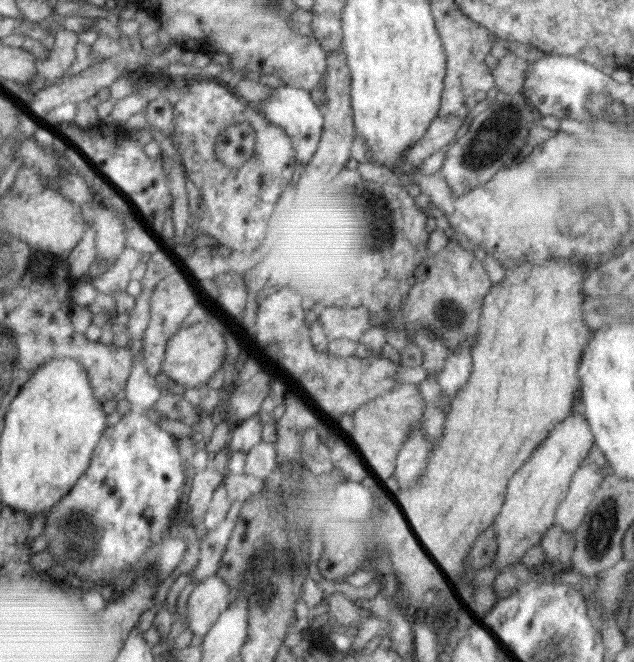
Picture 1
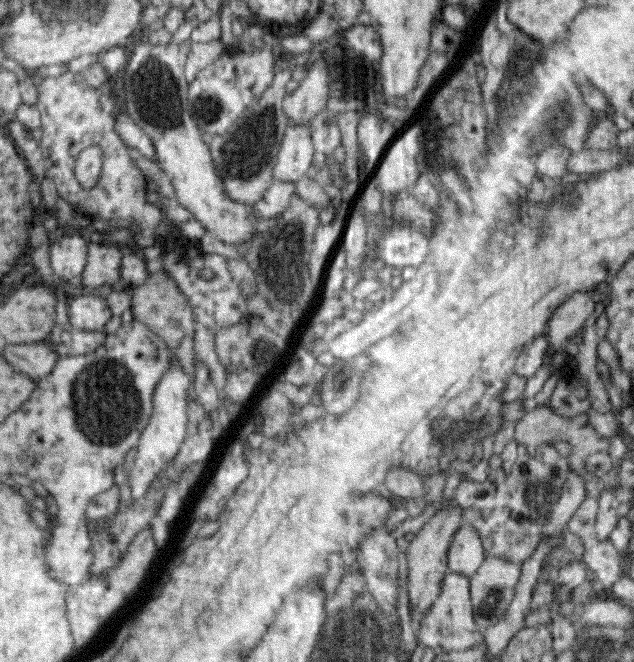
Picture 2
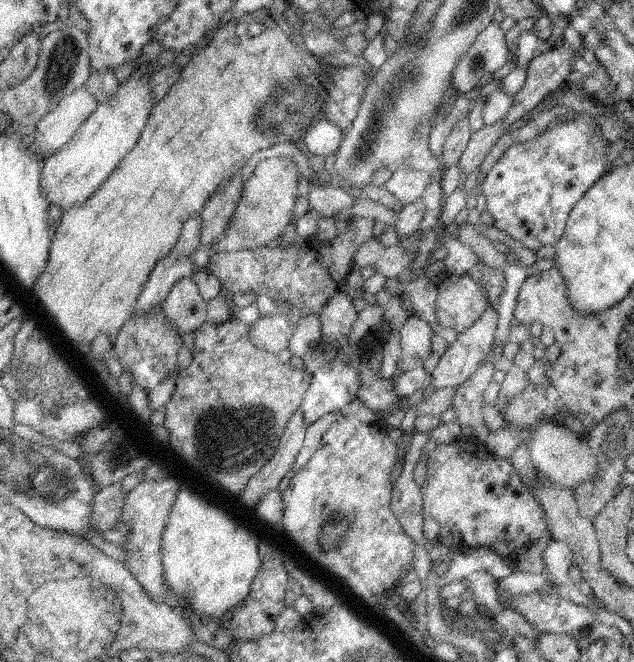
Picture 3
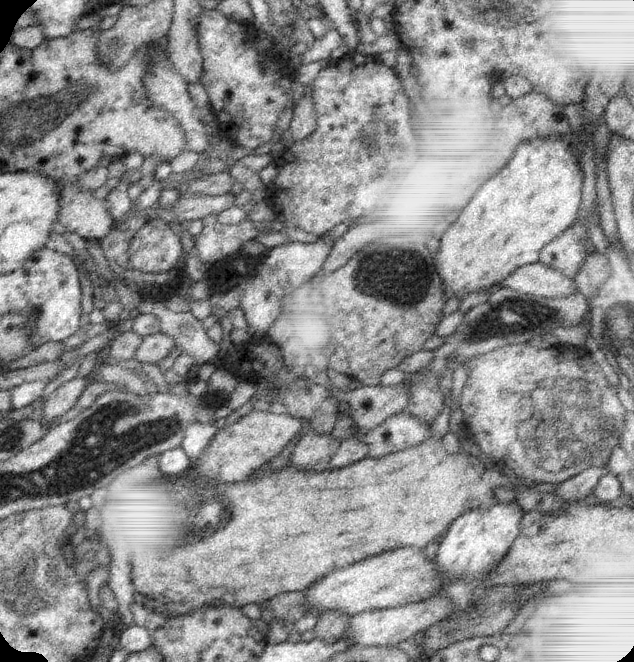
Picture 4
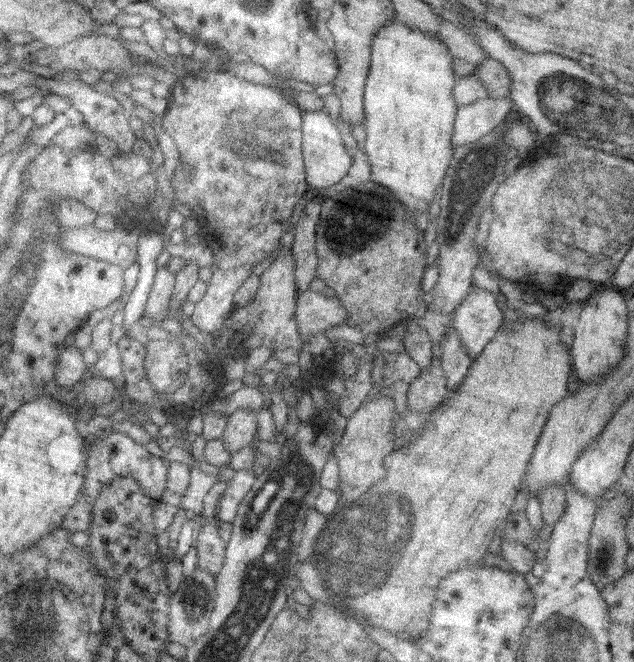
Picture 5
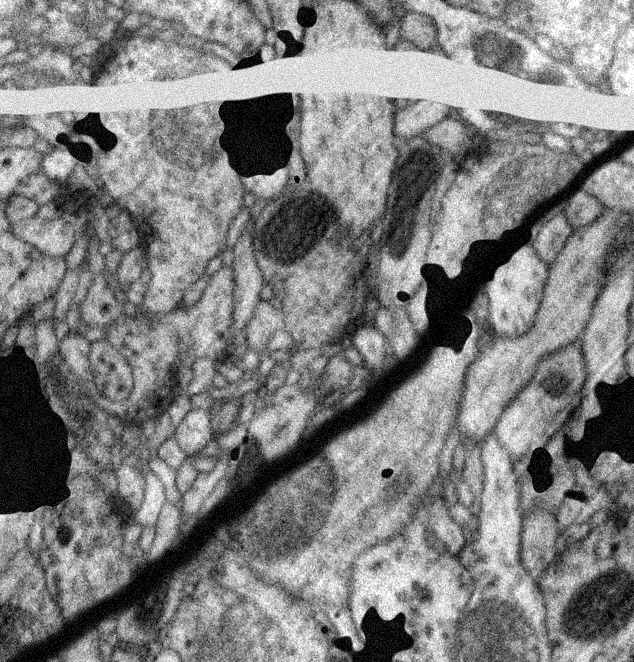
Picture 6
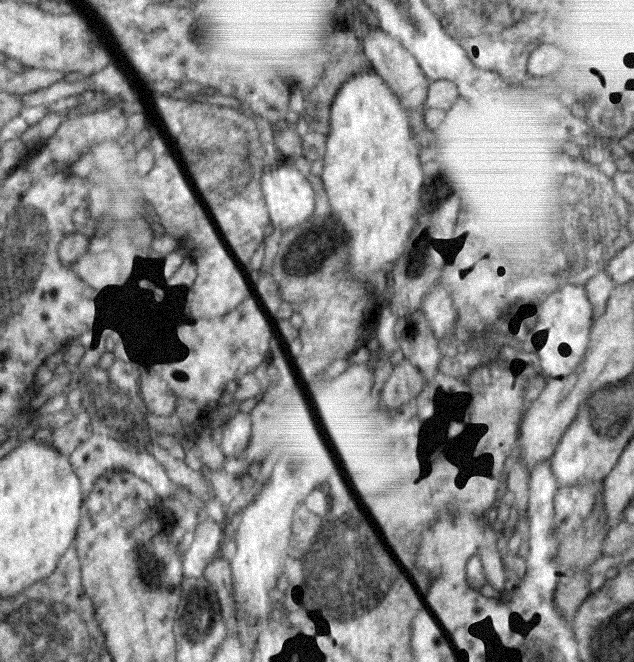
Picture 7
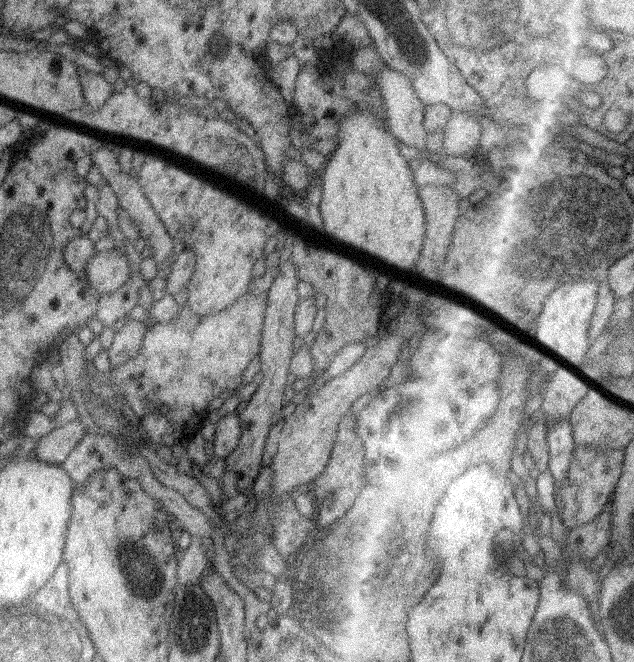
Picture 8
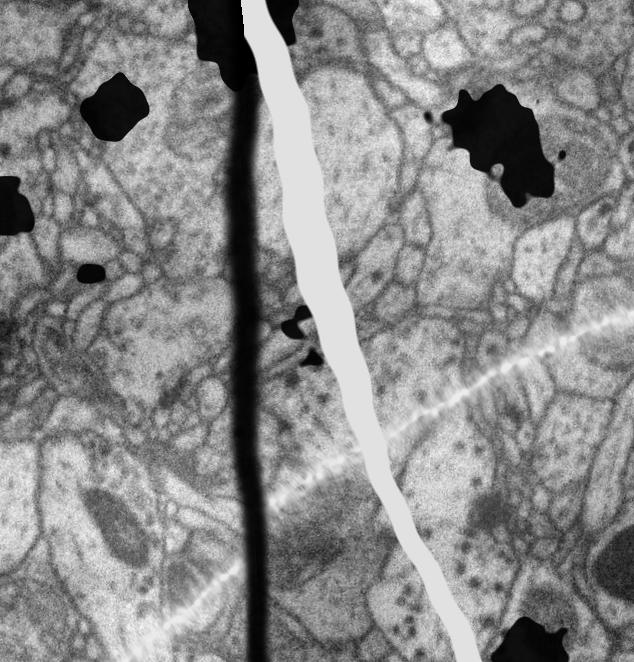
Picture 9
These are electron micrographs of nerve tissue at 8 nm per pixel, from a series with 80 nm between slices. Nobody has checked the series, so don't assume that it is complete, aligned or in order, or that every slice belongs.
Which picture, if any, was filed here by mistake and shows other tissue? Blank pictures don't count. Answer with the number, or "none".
2

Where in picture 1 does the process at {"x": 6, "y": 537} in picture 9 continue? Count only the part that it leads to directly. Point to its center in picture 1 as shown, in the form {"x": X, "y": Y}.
{"x": 53, "y": 427}

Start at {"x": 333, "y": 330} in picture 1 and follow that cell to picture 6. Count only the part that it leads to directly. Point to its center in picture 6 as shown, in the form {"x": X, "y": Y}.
{"x": 267, "y": 321}

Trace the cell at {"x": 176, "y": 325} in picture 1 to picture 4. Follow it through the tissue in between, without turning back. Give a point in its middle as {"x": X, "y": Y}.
{"x": 186, "y": 208}

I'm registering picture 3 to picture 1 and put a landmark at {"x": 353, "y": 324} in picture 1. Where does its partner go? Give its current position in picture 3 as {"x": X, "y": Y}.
{"x": 257, "y": 330}

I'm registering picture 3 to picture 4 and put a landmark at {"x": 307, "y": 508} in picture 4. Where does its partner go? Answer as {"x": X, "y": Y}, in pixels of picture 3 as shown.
{"x": 186, "y": 183}

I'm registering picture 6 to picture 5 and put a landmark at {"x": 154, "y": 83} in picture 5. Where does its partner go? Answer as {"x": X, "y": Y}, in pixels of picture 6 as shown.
{"x": 85, "y": 53}

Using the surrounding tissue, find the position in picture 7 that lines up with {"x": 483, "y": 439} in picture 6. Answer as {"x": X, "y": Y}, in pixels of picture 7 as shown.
{"x": 533, "y": 483}

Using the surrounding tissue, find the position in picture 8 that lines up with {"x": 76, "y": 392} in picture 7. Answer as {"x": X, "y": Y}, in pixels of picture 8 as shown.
{"x": 70, "y": 393}

